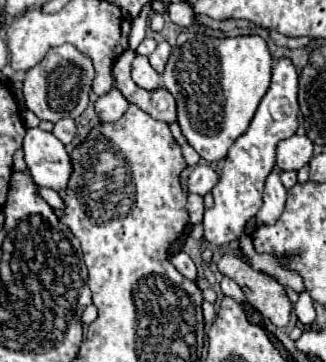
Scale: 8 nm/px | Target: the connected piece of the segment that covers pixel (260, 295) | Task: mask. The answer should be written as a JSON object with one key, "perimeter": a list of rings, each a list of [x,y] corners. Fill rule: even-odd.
{"perimeter":[[[226,253],[218,261],[218,269],[222,275],[234,279],[246,295],[246,301],[260,311],[266,319],[270,319],[276,327],[286,327],[292,311],[292,303],[286,297],[286,289],[274,281],[270,275],[256,271],[238,255]]]}

